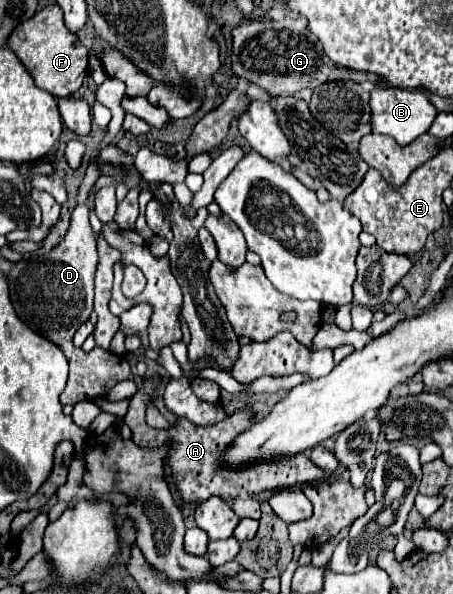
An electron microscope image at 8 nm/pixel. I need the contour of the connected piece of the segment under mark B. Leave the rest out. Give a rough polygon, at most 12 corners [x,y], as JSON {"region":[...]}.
{"region":[[371,91],[373,133],[409,145],[437,109],[419,91]]}

